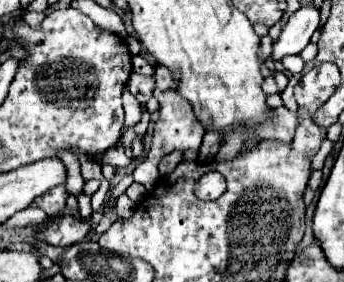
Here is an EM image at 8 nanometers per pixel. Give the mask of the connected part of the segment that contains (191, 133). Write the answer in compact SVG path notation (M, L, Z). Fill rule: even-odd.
M157 65L157 70L155 70L155 90L153 90L153 96L157 98L157 102L161 104L161 110L159 110L159 119L155 122L154 132L153 132L153 146L145 158L145 162L141 162L135 170L133 170L133 180L143 184L147 188L147 192L151 192L155 188L155 182L157 182L157 164L159 160L173 152L173 150L179 150L179 152L187 152L187 150L199 150L201 146L201 138L205 134L203 126L197 122L193 110L191 110L191 104L177 96L175 94L175 74L171 74L169 70L165 68L159 68Z

